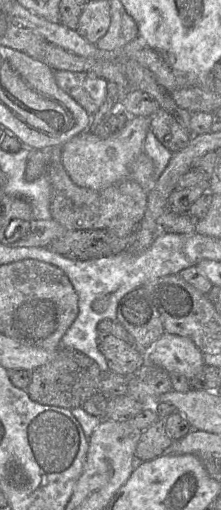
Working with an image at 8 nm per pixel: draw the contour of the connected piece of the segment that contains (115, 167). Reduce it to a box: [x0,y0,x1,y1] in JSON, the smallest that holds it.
[61,116,149,190]

